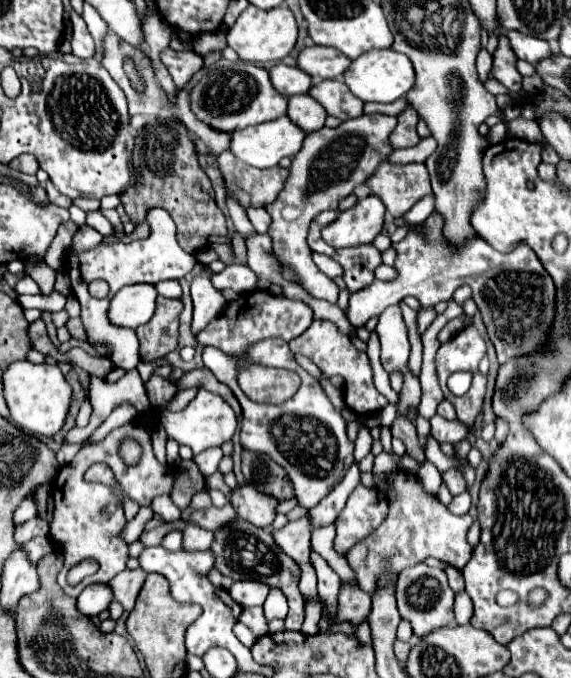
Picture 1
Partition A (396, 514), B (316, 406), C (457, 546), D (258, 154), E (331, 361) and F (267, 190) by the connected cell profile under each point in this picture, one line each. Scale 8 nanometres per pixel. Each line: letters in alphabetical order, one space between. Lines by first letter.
A C
B
D
E
F

